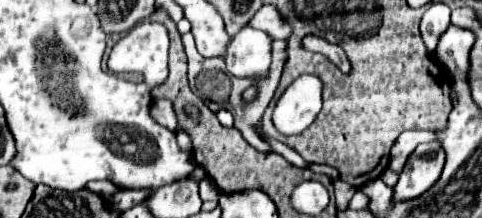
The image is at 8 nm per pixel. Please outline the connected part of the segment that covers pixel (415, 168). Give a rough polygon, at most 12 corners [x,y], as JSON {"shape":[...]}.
{"shape":[[418,144],[394,186],[396,200],[424,194],[440,176],[444,150]]}

